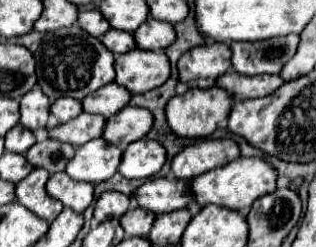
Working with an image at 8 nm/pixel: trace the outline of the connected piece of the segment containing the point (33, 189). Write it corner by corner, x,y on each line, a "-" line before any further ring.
34,168
30,172
30,176
26,176
24,180
20,180
16,184
16,200
22,206
30,208
30,212
34,212
36,216
52,222
64,208
62,208
62,204
58,204
58,200
48,196
48,192
46,192
48,178
50,178
50,174
46,170

